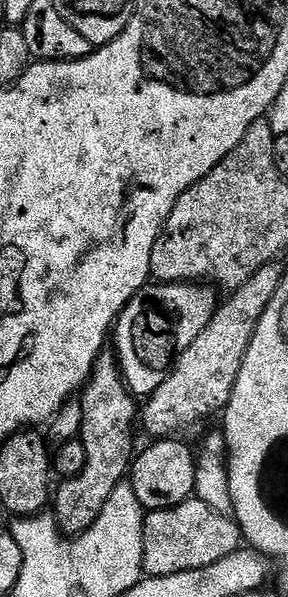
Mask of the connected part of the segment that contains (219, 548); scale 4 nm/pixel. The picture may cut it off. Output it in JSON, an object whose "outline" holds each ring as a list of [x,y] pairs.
{"outline":[[[195,497],[177,507],[149,511],[142,519],[144,575],[148,577],[202,569],[214,565],[214,561],[222,561],[222,557],[241,547],[240,524],[235,518],[210,509],[210,505]]]}

